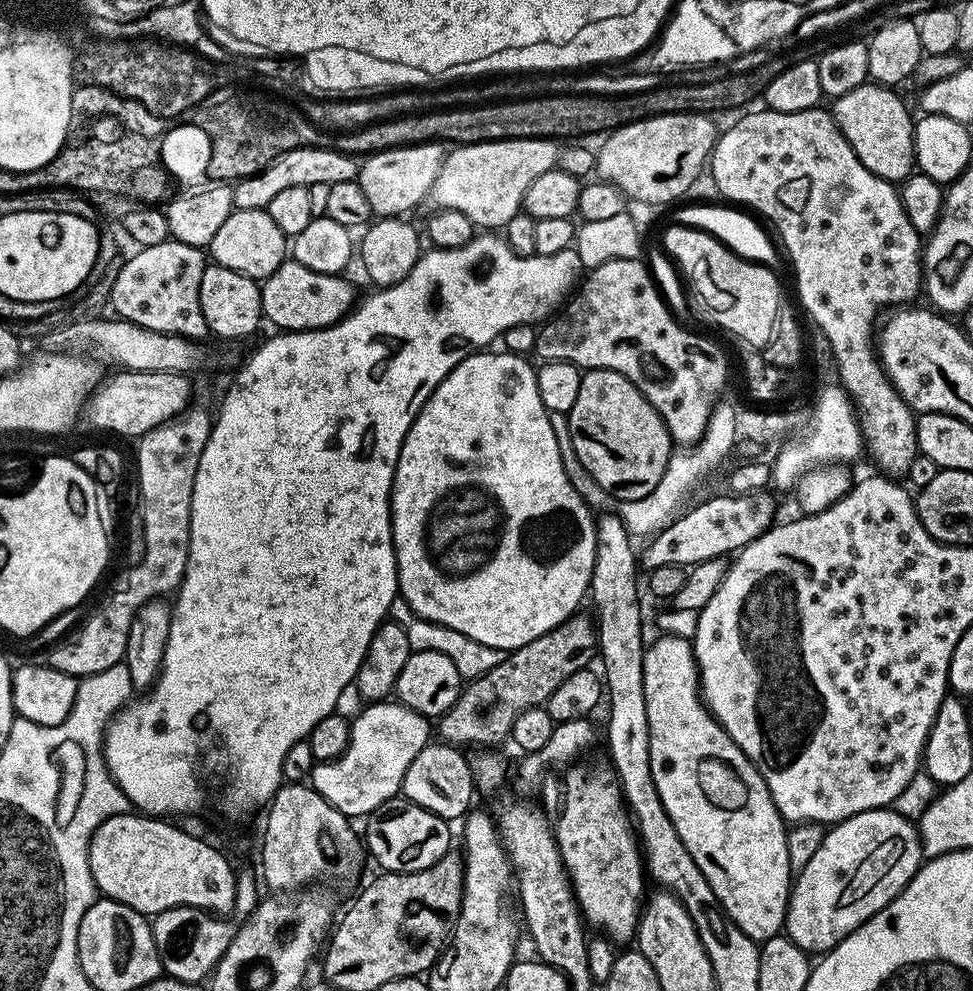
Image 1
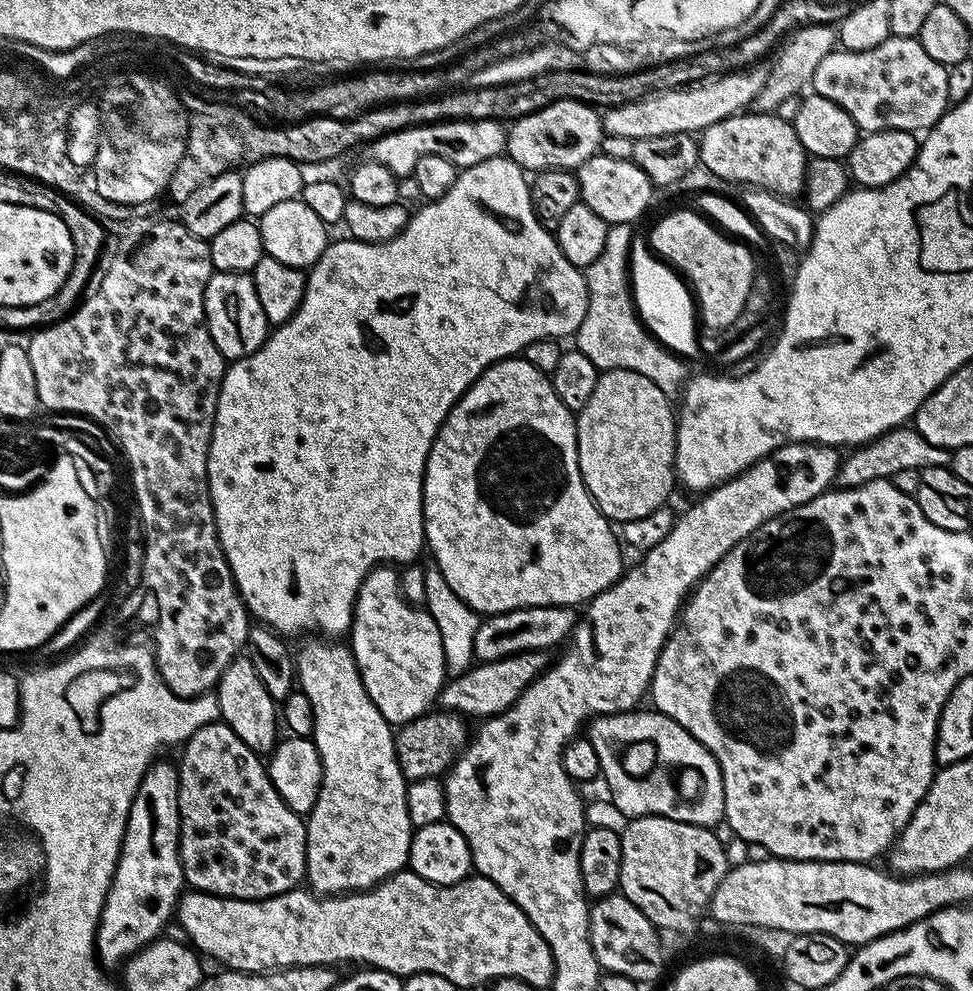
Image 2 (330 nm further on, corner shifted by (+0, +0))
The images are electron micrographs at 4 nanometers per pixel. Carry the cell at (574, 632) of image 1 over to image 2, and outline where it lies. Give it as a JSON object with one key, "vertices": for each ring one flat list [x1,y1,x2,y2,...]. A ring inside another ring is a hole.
{"vertices":[[429,710,408,724,399,725,394,732,396,757,405,781,443,777,470,739,470,728,464,724,467,724,465,717,457,713]]}

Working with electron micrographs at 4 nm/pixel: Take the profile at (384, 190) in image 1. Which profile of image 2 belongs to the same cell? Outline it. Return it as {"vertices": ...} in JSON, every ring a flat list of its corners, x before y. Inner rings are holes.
{"vertices":[[559,100,524,116,507,129,507,134,507,155,532,174,546,168,575,170,582,167,591,156,600,152,600,143,606,135,601,113,593,105,577,100]]}

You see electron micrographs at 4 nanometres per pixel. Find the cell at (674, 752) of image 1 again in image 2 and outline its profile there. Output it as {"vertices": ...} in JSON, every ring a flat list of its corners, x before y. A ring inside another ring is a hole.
{"vertices":[[641,710,622,712,615,716,597,716,586,728,588,740,594,746,594,750,598,750,598,758,602,762,600,766,600,776,602,780,608,783,608,792,612,795,613,806,624,815,624,818,665,816,666,818,674,818,678,822,701,824,704,828,712,828,716,826,716,823,721,823,721,821,724,820,724,787,722,786,720,767,716,759,710,754,710,750,706,750,706,746,702,746,702,742,698,742,682,726,678,726,678,722,674,722,670,717,663,716,663,714,655,710,649,710,649,712,640,711]]}

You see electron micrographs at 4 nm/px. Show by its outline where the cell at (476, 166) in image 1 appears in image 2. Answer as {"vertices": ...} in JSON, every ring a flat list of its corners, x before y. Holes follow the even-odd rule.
{"vertices":[[753,66,742,72,729,72,727,76,709,78,699,84,675,88,669,92,657,92,655,96,648,96,645,100,607,109,602,116,605,133,622,134,622,138,631,140,679,132,699,134,714,126,714,122,722,122,745,111,758,90,762,90,768,74,767,67]]}

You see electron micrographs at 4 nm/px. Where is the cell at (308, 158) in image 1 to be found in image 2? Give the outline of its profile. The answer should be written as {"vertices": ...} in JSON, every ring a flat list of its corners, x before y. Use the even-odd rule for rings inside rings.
{"vertices":[[441,120,378,137,370,145,370,156,398,178,408,178,418,166,418,158,426,158,426,154,438,154,438,158,447,158,449,162,454,162,457,170,463,170,478,166,478,162,505,155,507,147,508,134,499,120]]}

